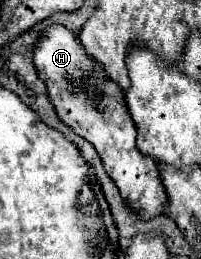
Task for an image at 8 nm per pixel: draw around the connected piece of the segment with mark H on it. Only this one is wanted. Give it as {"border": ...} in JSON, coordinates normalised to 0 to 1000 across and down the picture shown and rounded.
{"border":[[[303,93],[244,100],[194,147],[164,247],[194,278],[194,301],[234,332],[244,386],[294,456],[353,486],[373,517],[413,525],[473,564],[493,610],[512,618],[522,664],[572,695],[612,772],[632,772],[632,788],[652,788],[652,803],[692,819],[711,849],[801,826],[811,795],[831,788],[831,749],[791,695],[791,625],[771,625],[751,602],[721,602],[672,564],[682,510],[602,340],[582,317],[542,309],[512,255],[423,201],[383,131]]]}

